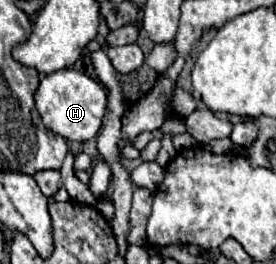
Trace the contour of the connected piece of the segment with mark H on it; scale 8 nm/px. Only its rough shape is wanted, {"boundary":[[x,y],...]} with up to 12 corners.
{"boundary":[[74,68],[46,74],[36,110],[66,140],[96,138],[104,88]]}

